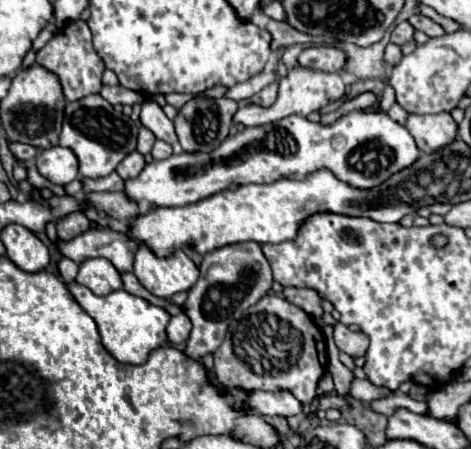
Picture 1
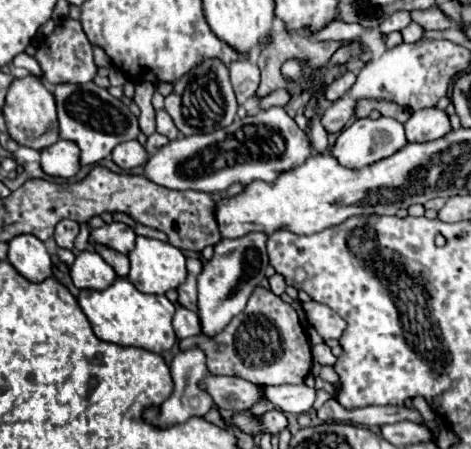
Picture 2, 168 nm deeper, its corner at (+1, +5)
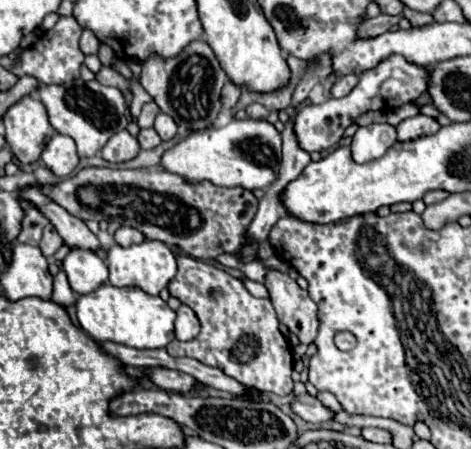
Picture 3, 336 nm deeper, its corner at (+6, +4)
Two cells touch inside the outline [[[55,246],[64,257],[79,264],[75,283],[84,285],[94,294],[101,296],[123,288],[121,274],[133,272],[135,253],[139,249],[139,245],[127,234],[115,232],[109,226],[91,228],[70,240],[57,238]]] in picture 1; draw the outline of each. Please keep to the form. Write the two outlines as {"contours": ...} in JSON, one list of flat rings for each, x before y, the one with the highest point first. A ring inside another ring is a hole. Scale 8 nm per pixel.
{"contours":[[[109,226,91,228,70,240,57,238,55,246,76,264,91,258,108,259,120,274,133,272,135,253,139,249,127,234,115,232]],[[103,258,86,259,79,263,75,283,88,287,96,295,108,295,123,288,122,277,116,267]]]}

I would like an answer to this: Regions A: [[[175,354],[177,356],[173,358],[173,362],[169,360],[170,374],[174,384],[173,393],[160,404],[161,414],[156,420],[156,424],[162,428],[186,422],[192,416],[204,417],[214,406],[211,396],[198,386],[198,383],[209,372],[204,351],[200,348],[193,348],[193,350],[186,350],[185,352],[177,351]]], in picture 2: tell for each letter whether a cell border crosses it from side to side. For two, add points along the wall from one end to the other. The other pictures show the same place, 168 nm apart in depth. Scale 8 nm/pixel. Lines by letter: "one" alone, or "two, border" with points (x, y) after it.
A: one

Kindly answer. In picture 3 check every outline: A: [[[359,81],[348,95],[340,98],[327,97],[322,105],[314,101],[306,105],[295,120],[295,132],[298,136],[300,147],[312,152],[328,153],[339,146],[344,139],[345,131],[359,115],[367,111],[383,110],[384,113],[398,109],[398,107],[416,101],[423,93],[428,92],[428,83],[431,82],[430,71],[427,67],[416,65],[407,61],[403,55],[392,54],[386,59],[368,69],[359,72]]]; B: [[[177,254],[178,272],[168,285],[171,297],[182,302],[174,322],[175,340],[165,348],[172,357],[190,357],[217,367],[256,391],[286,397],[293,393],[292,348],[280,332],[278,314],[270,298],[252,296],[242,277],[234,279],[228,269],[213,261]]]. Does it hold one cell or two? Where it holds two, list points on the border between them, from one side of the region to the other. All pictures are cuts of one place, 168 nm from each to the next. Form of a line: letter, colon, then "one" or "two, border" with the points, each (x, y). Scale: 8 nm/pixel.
A: one
B: two, border (182, 304), (185, 304), (198, 319), (200, 325), (199, 333), (190, 340), (175, 340)

